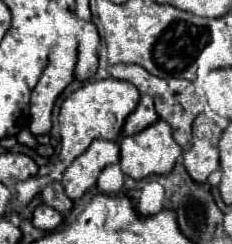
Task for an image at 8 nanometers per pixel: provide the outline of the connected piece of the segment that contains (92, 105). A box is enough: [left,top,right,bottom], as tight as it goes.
[16,77,140,205]

